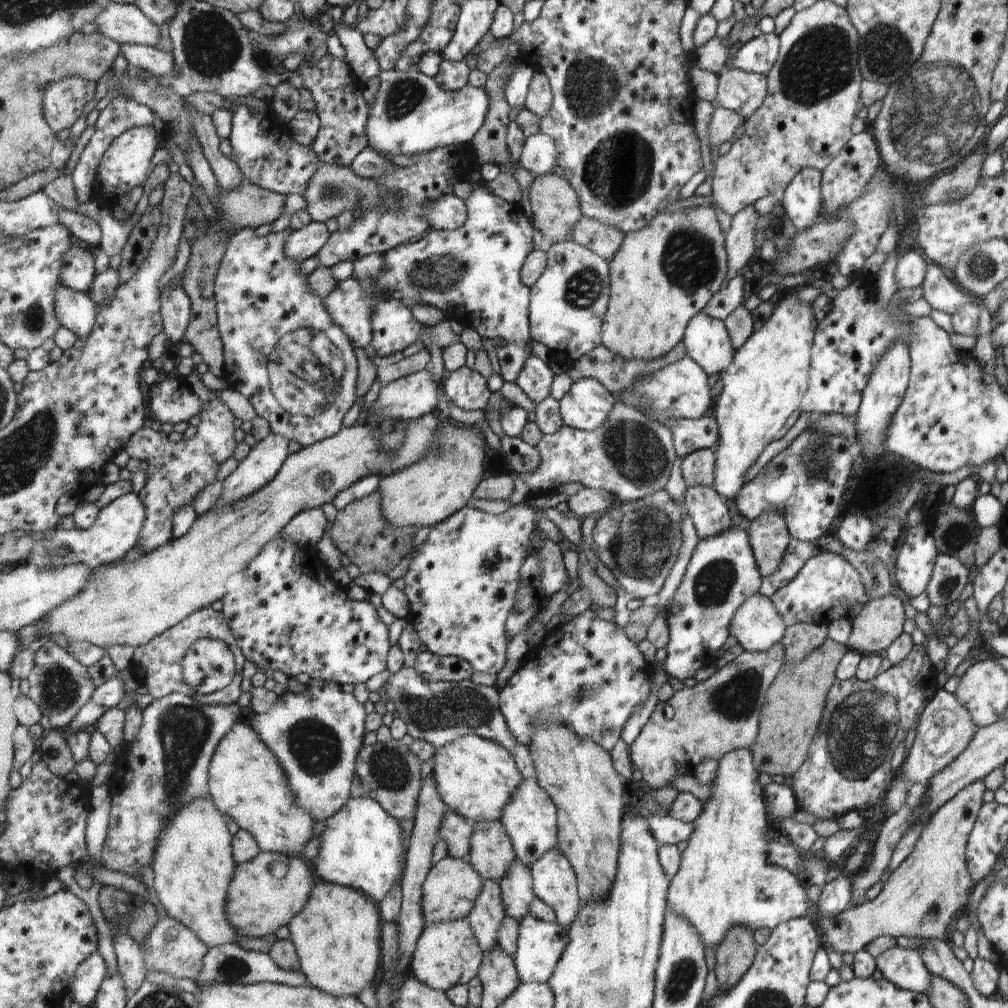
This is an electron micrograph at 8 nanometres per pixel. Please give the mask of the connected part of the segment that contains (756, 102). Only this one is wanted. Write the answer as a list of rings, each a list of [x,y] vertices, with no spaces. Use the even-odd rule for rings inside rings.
[[[724,69],[718,75],[716,100],[722,108],[738,112],[746,120],[762,107],[768,88],[767,75]]]

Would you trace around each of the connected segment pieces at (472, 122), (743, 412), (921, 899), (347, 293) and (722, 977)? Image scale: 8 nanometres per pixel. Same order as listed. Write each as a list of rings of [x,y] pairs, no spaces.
[[[395,68],[389,71],[381,70],[378,78],[380,87],[375,94],[375,100],[368,108],[366,138],[368,147],[376,154],[384,154],[384,159],[398,154],[406,156],[424,154],[433,151],[434,148],[466,146],[484,126],[485,115],[489,110],[489,95],[484,88],[466,85],[462,90],[450,92],[449,89],[441,88],[434,77],[429,77],[419,70],[400,71]]]
[[[790,295],[782,299],[774,308],[770,320],[764,326],[754,332],[752,338],[736,350],[733,356],[733,364],[723,373],[723,386],[717,401],[715,401],[714,415],[721,432],[719,447],[715,449],[716,477],[713,489],[724,499],[736,500],[746,482],[746,472],[758,456],[762,454],[764,446],[768,446],[772,440],[780,438],[780,432],[784,426],[788,426],[790,414],[800,406],[802,396],[805,396],[806,382],[808,382],[808,368],[810,366],[810,348],[814,336],[812,328],[812,310],[810,304],[802,304],[796,295]]]
[[[976,780],[962,790],[960,794],[950,799],[944,807],[934,812],[926,822],[924,830],[920,832],[910,856],[907,856],[906,860],[891,872],[889,879],[884,883],[876,898],[866,901],[866,904],[849,906],[832,918],[820,918],[817,905],[812,905],[811,918],[814,918],[819,924],[819,928],[823,932],[824,942],[828,942],[836,952],[850,958],[858,950],[866,949],[866,946],[878,936],[894,936],[896,939],[917,937],[929,941],[932,941],[932,938],[944,938],[946,928],[952,922],[952,916],[968,902],[968,894],[972,890],[972,880],[970,880],[968,870],[966,870],[967,858],[964,858],[966,856],[964,852],[966,852],[966,840],[972,834],[977,819],[980,818],[981,807],[984,806],[982,795],[986,789],[984,780]]]
[[[473,183],[471,194],[464,199],[468,205],[469,218],[464,227],[456,230],[434,230],[426,234],[426,238],[414,241],[414,244],[401,244],[386,251],[385,268],[377,280],[377,286],[366,288],[356,278],[347,278],[337,282],[334,290],[324,298],[326,308],[333,319],[349,333],[353,348],[366,348],[373,342],[373,310],[380,296],[396,298],[406,306],[426,304],[441,310],[450,319],[459,320],[472,327],[482,338],[496,341],[502,340],[506,345],[497,346],[498,374],[506,382],[516,382],[518,375],[524,370],[529,356],[533,355],[531,326],[529,324],[529,304],[532,302],[532,289],[521,280],[521,268],[525,260],[532,254],[532,224],[522,214],[520,202],[508,202],[497,194],[490,192],[486,185]]]
[[[746,926],[734,927],[724,942],[716,948],[716,978],[719,991],[730,990],[752,966],[752,960],[760,950],[753,930]]]

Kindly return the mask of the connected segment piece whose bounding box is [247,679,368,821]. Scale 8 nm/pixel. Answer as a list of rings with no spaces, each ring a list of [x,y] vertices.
[[[311,679],[310,684],[306,684],[305,693],[294,693],[284,691],[278,702],[262,712],[247,718],[254,732],[265,741],[270,752],[281,761],[282,768],[285,769],[286,780],[289,780],[290,792],[293,792],[297,803],[305,808],[313,816],[315,821],[332,819],[350,799],[350,786],[354,778],[354,767],[356,766],[356,756],[362,748],[362,738],[366,730],[366,720],[368,718],[366,710],[362,704],[356,702],[352,694],[346,694],[340,690],[338,683],[319,682]]]

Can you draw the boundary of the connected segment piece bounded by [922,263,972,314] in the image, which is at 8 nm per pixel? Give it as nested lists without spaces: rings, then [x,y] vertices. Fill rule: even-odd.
[[[927,264],[924,282],[922,282],[923,297],[934,310],[952,314],[963,310],[965,304],[972,302],[968,294],[960,292],[952,277],[936,264]]]

